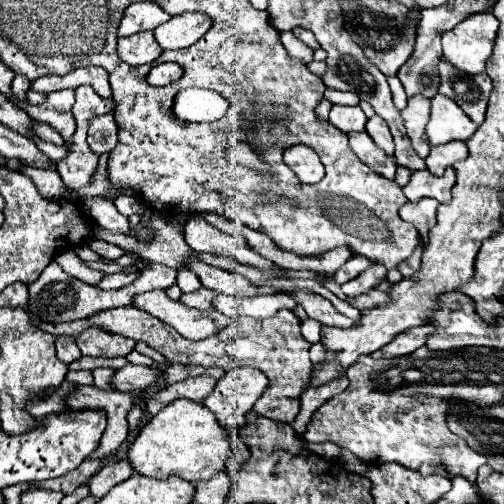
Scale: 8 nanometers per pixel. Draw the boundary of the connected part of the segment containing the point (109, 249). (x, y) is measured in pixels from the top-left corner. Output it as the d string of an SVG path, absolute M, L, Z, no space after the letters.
M96 237L90 239L88 245L90 245L90 249L92 249L94 253L98 253L98 255L104 257L104 259L118 259L120 255L124 255L124 249L112 245L112 243L106 243L106 241L102 241L102 239L96 239Z

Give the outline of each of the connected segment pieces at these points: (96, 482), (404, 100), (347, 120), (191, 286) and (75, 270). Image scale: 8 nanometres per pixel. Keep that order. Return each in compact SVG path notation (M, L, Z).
M116 461L116 463L108 463L104 465L90 481L90 495L94 495L96 499L104 497L114 485L118 485L120 481L126 481L132 475L132 465L130 461Z
M396 76L386 77L386 79L390 86L394 105L399 111L401 111L408 103L408 97L402 86L402 83Z
M334 105L330 111L330 119L328 119L334 127L338 127L340 131L348 133L348 131L364 131L366 125L366 115L362 113L362 109L356 107L348 107L348 105Z
M182 271L182 273L178 273L176 285L182 289L182 293L192 293L192 291L198 291L198 289L202 287L202 285L200 285L200 279L198 279L196 273L192 273L192 271Z
M70 249L60 251L60 255L56 257L56 261L60 263L60 267L62 267L68 275L72 275L74 279L80 279L80 281L84 281L84 283L96 285L96 283L104 277L102 271L94 271L94 269L86 267L84 261L82 261L74 251L70 251Z

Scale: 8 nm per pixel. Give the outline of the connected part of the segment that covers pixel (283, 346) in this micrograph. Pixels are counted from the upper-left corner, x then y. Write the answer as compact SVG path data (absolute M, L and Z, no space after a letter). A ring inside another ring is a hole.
M134 305L100 311L88 319L80 319L80 321L72 321L72 323L58 323L58 325L44 323L40 319L34 319L34 315L32 315L32 323L54 337L76 339L84 329L96 325L108 333L116 333L122 337L132 337L136 341L144 341L146 345L150 345L158 353L162 353L170 363L222 367L224 371L228 371L228 367L238 367L238 365L258 367L268 377L268 387L264 391L264 397L260 397L260 401L256 403L254 411L273 421L288 424L293 421L290 419L294 419L296 413L300 411L300 395L309 383L312 370L312 362L310 355L308 355L310 343L306 343L302 339L302 333L300 333L300 327L296 325L296 321L298 321L298 317L288 313L288 311L280 311L278 315L268 317L264 321L244 317L244 319L236 319L236 323L226 327L224 331L220 331L220 335L212 335L204 341L194 343L194 341L184 339L180 333L176 333L172 327L168 327L160 319L148 315L146 311L140 311ZM284 363L304 363L304 365L292 367L292 365L284 365Z

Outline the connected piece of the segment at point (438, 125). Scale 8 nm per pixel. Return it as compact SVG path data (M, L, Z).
M438 93L430 103L432 103L430 121L426 127L430 145L448 143L454 139L466 141L476 131L476 125L452 99Z

